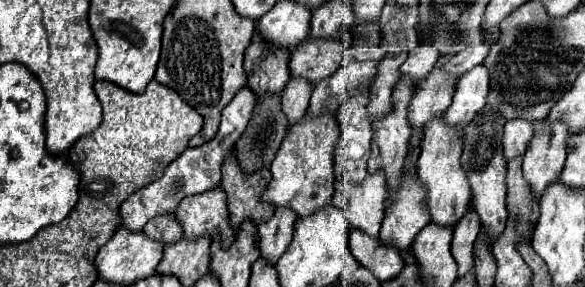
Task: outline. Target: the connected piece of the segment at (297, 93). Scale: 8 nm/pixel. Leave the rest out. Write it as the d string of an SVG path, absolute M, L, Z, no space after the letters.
M289 79L289 85L285 87L285 93L281 95L281 109L287 117L287 129L297 125L309 107L313 87L305 79Z

